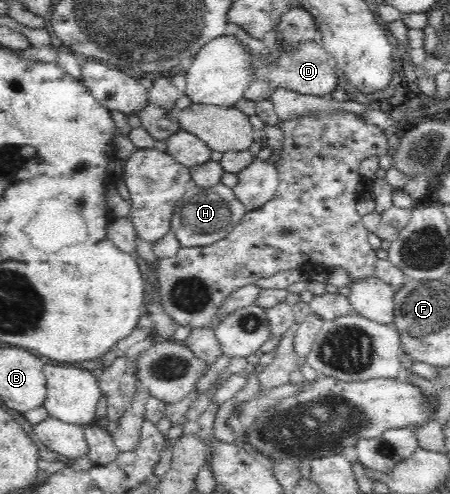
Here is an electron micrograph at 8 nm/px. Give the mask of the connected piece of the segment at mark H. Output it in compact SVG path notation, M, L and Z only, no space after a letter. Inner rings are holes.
M221 182L211 187L190 185L173 210L170 231L184 248L208 246L230 234L240 224L246 211L244 205L236 199L233 188Z

